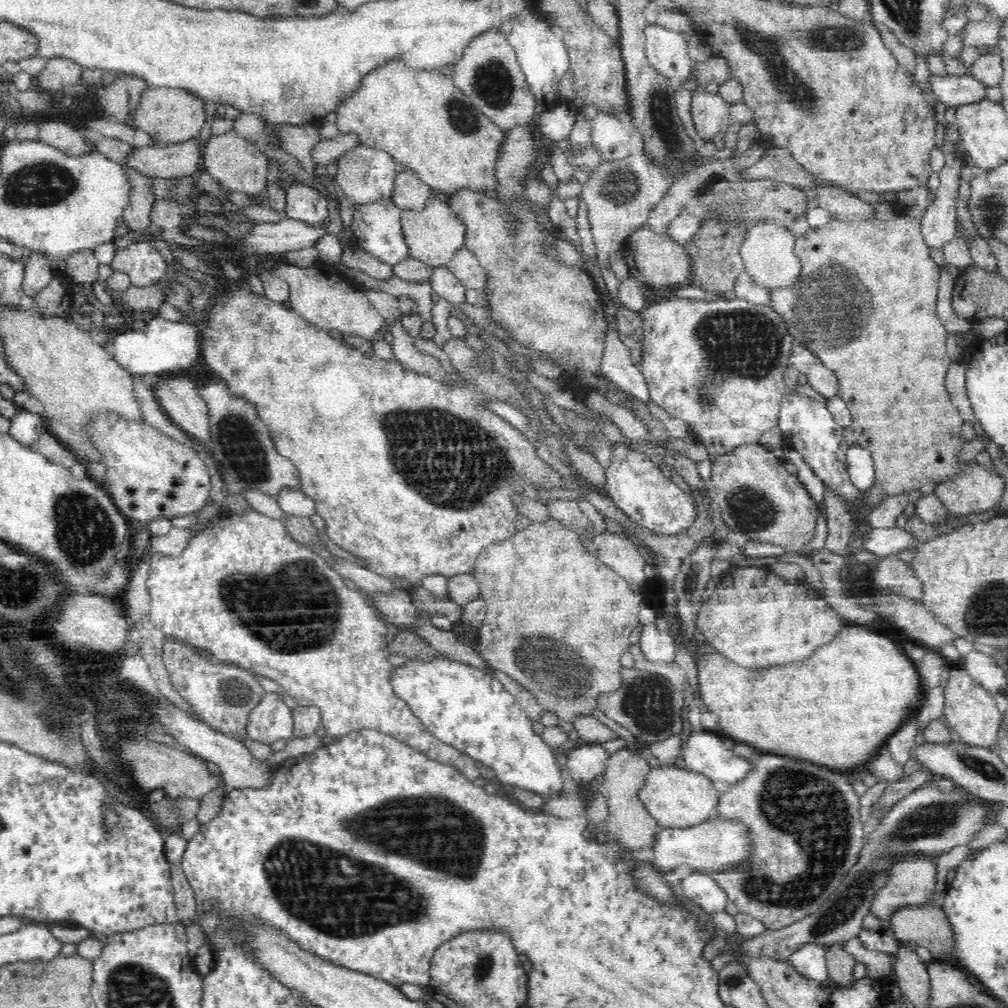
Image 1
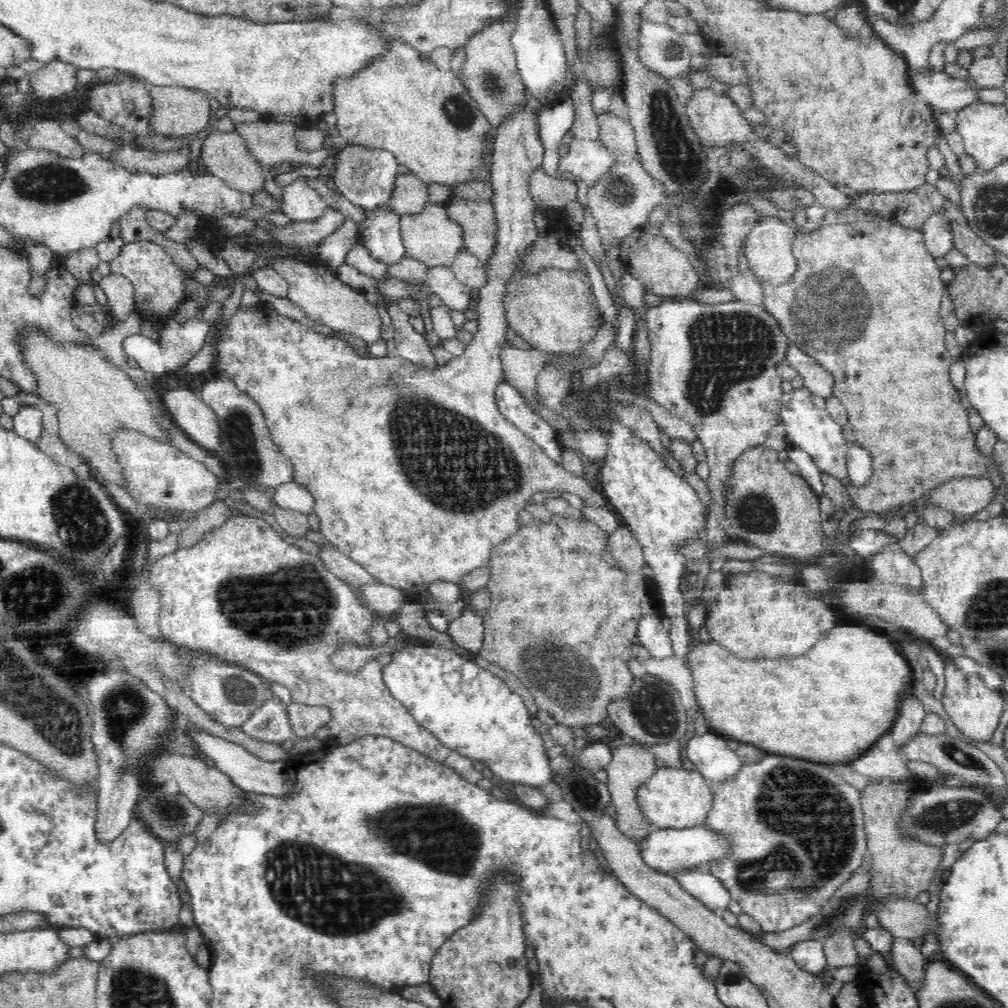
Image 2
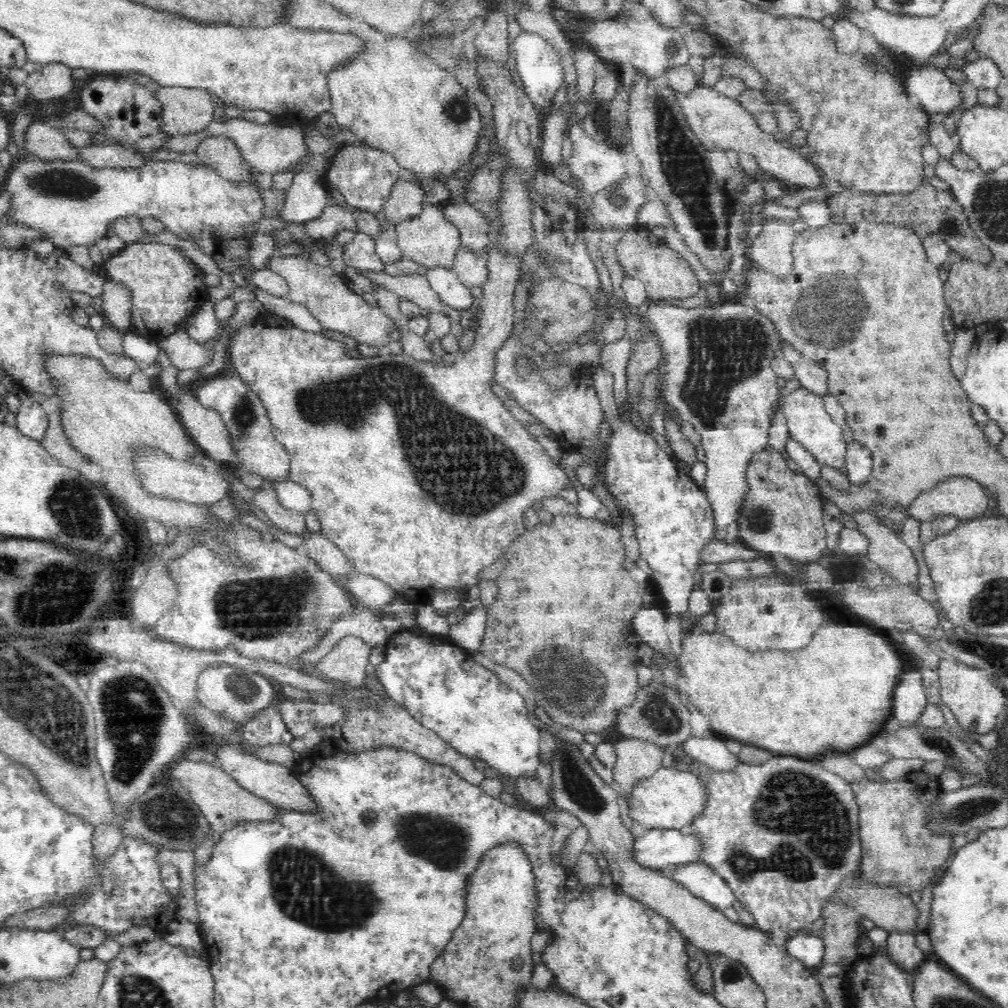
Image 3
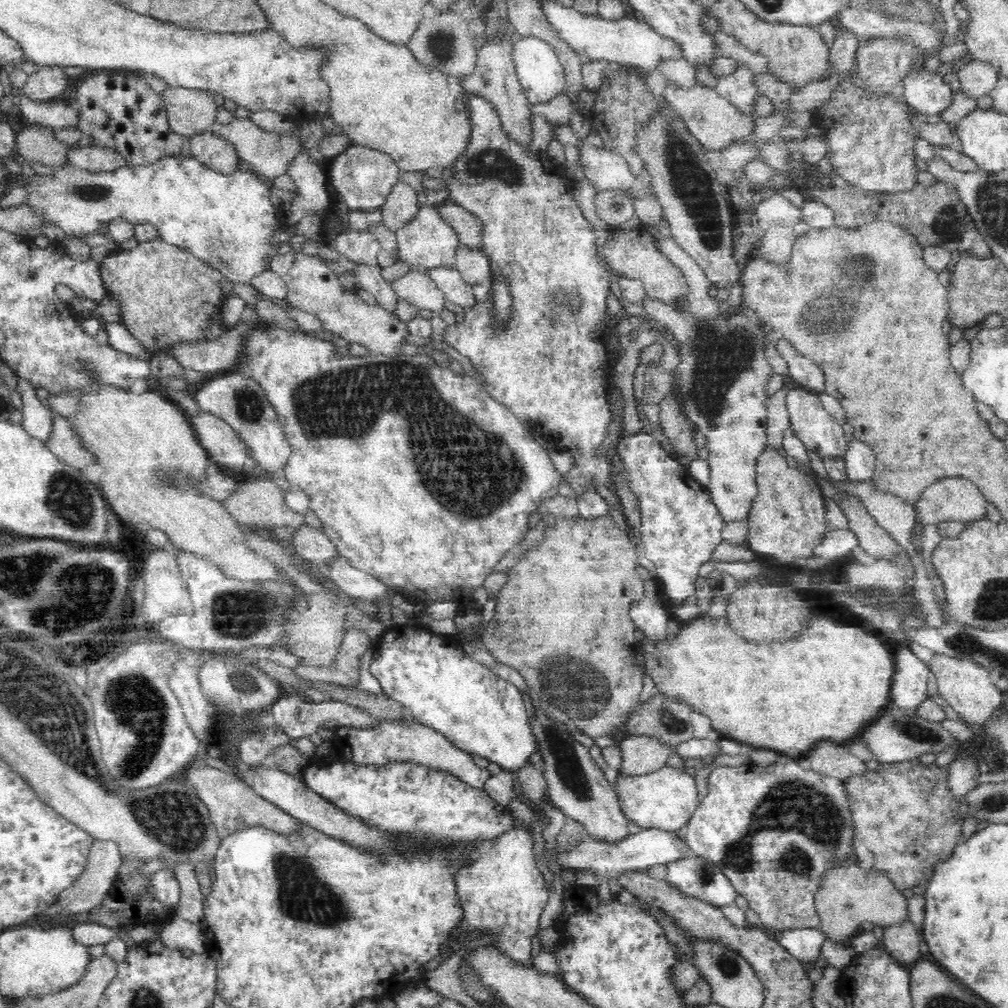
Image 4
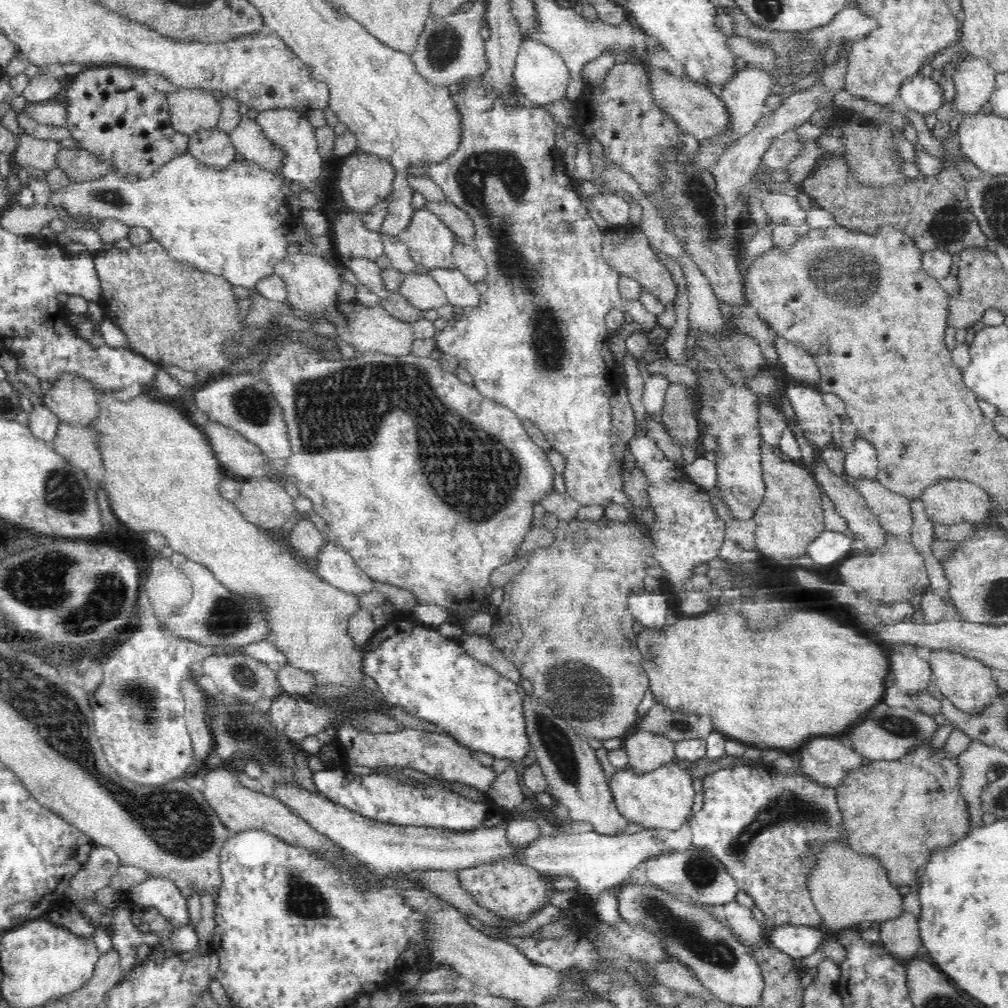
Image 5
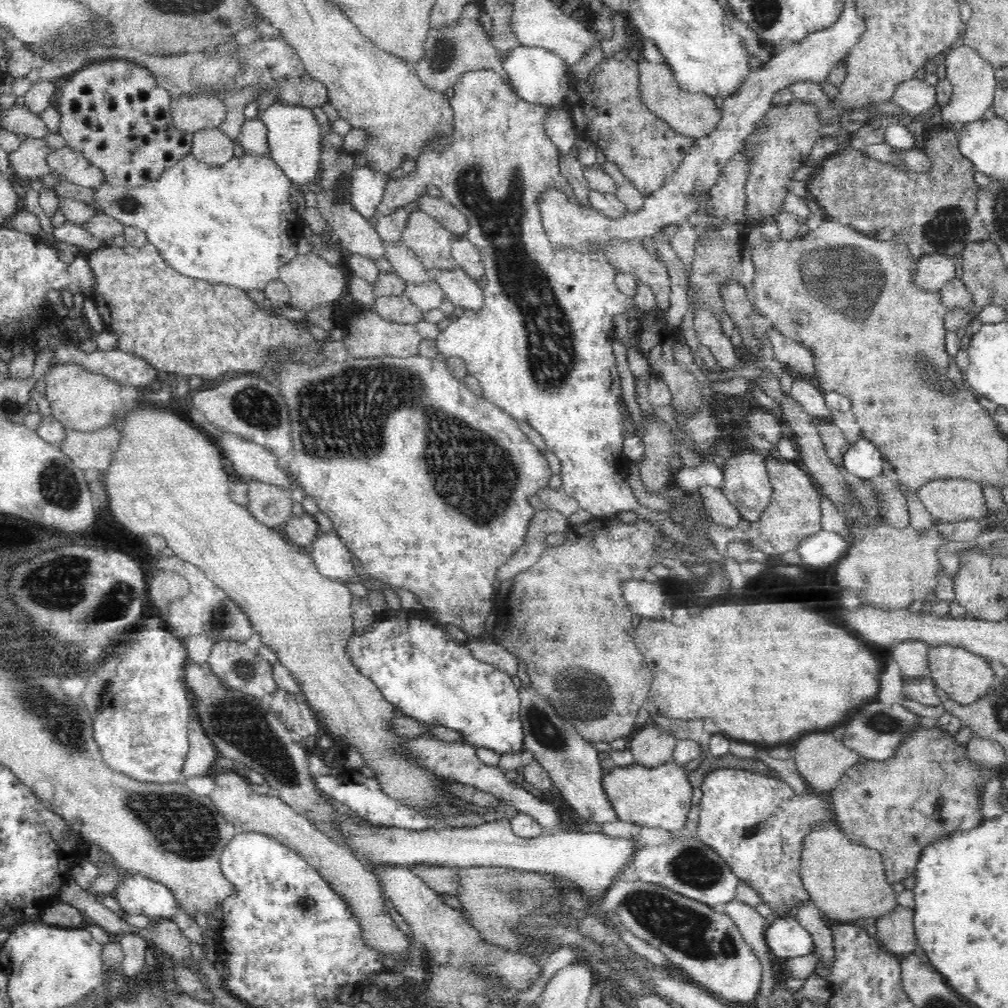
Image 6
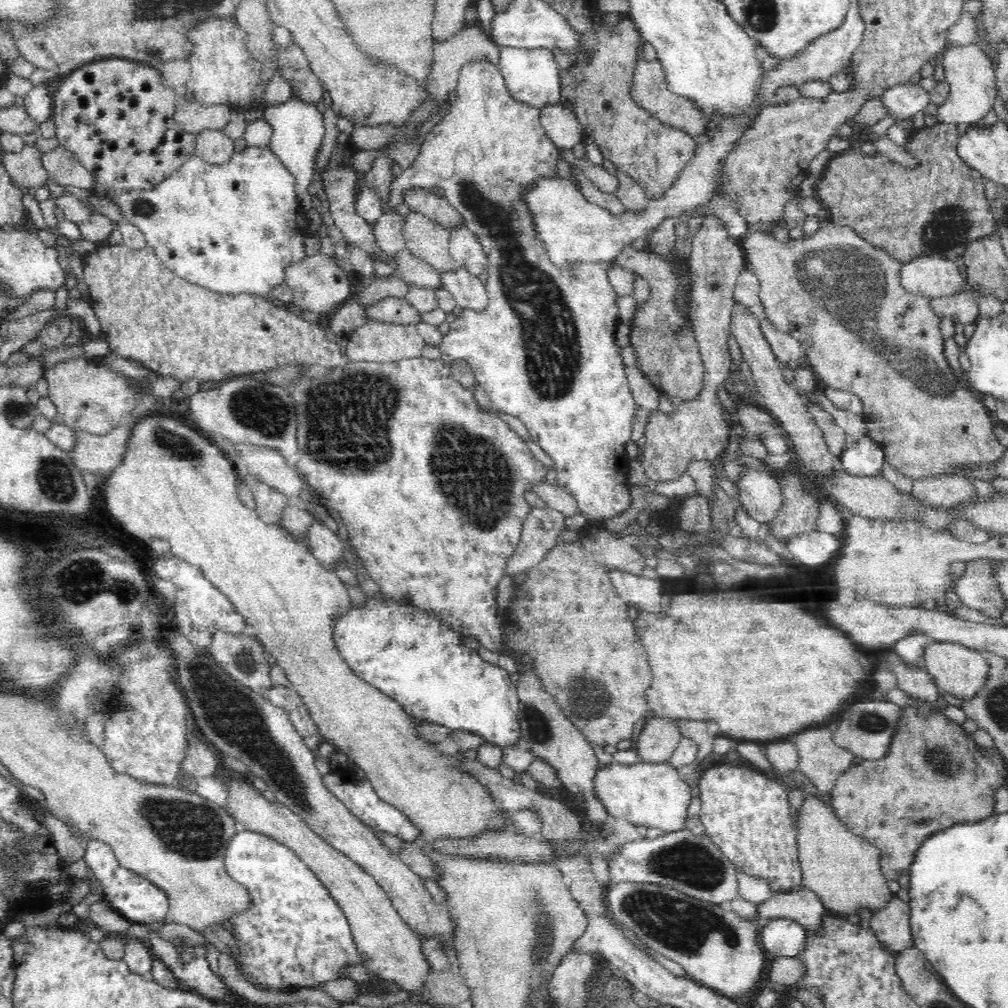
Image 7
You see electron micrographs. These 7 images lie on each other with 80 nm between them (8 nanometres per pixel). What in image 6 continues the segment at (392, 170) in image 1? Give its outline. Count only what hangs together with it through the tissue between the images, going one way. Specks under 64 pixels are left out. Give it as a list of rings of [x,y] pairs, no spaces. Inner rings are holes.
[[[364,153],[358,155],[363,163],[348,174],[350,175],[350,180],[348,180],[349,201],[358,214],[372,221],[377,213],[378,205],[382,202],[388,180],[384,175],[370,170]]]

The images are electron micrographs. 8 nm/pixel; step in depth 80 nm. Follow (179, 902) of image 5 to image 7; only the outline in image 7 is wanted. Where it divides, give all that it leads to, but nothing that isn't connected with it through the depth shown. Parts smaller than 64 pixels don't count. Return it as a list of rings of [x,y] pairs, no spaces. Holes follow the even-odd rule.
[[[95,838],[90,839],[86,842],[84,859],[94,880],[101,886],[100,892],[103,894],[103,900],[108,901],[108,905],[115,912],[132,924],[166,923],[166,916],[169,912],[166,893],[160,887],[154,886],[148,879],[120,866],[119,860],[109,844]]]

